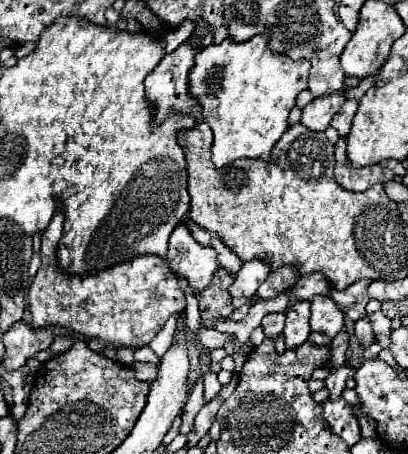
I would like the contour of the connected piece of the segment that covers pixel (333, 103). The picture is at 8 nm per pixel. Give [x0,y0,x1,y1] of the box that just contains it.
[300,91,344,131]

